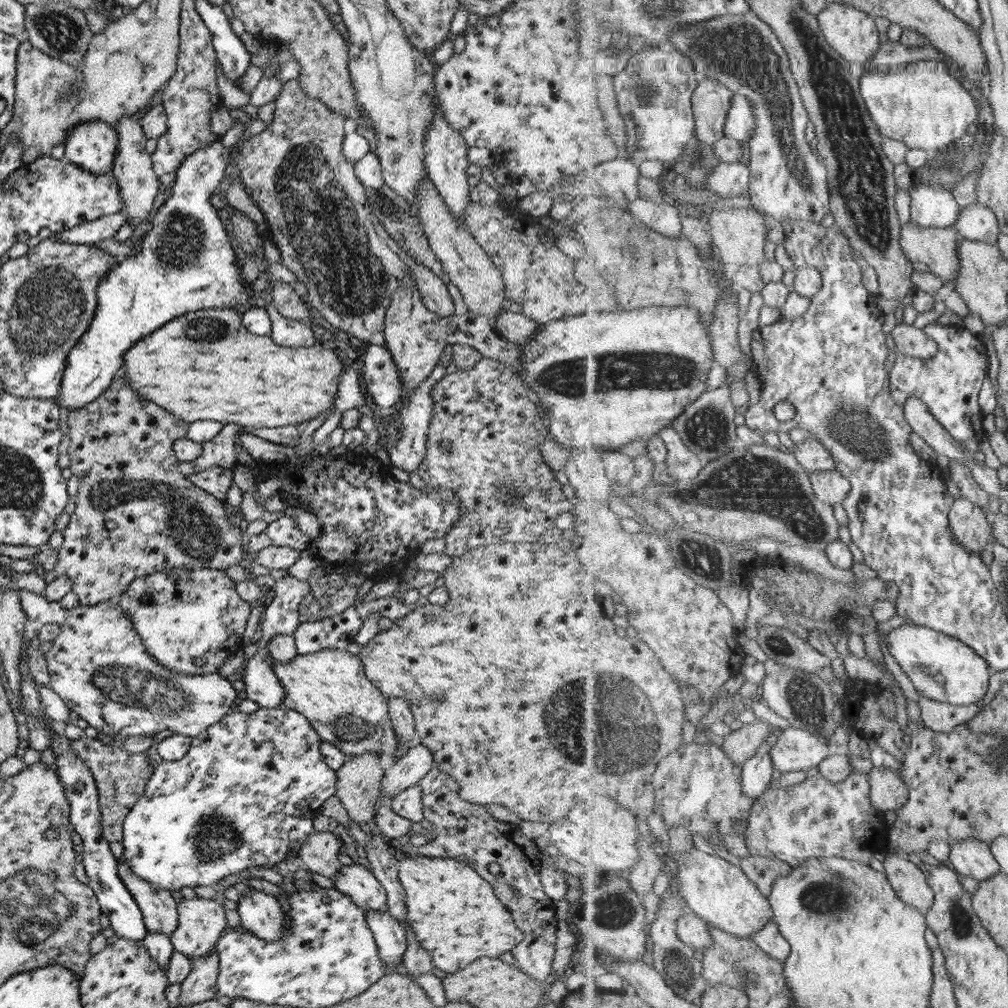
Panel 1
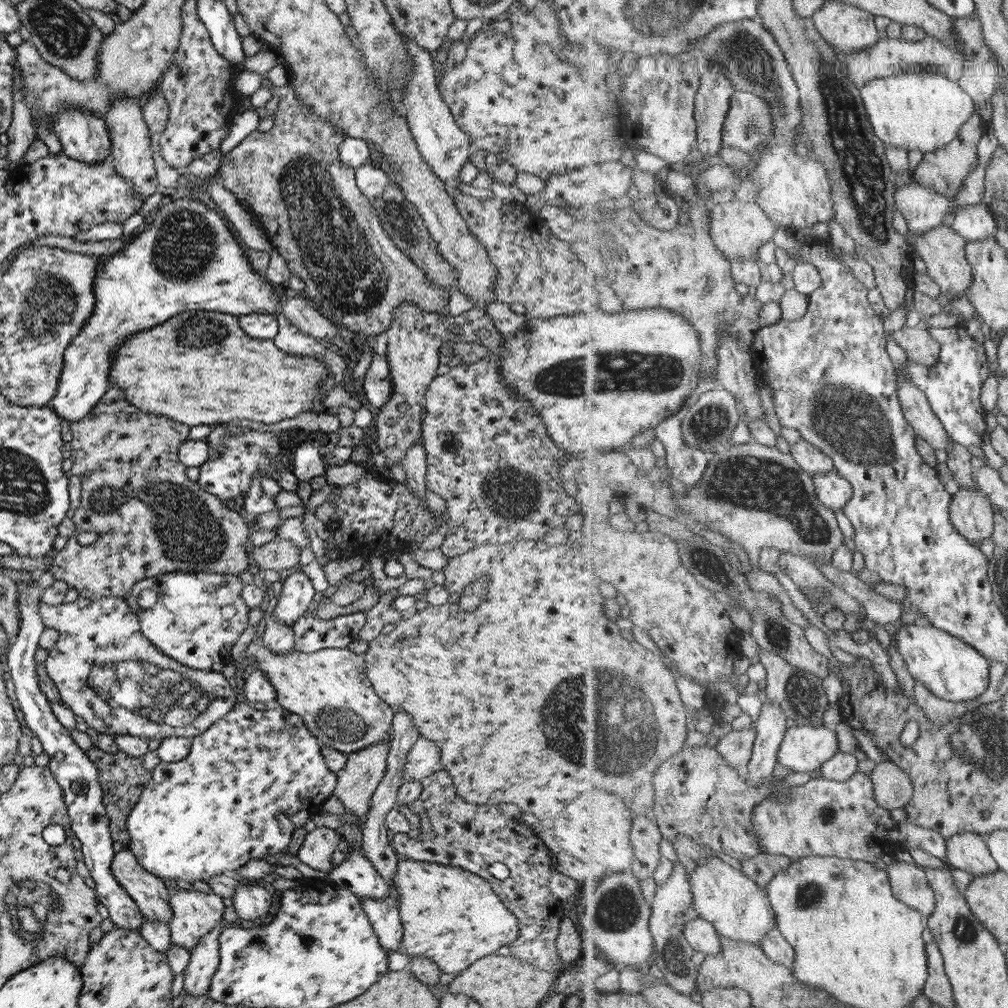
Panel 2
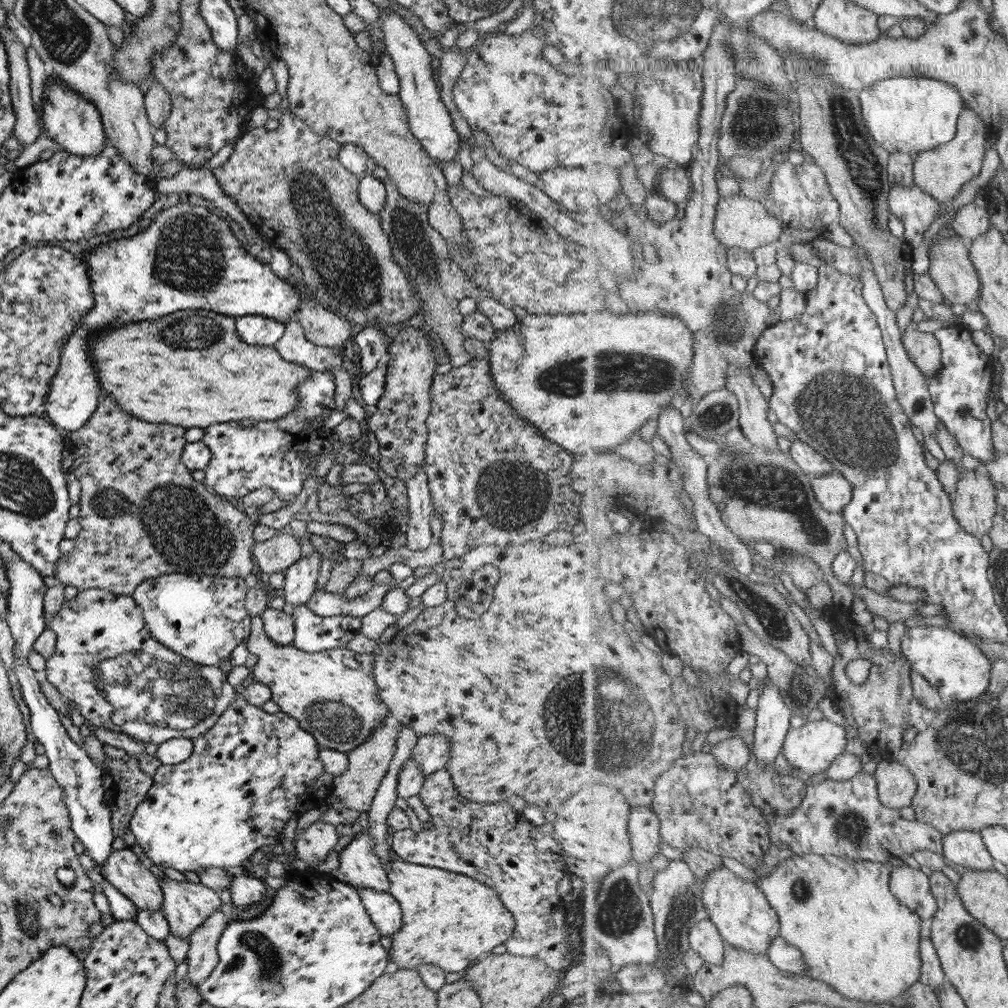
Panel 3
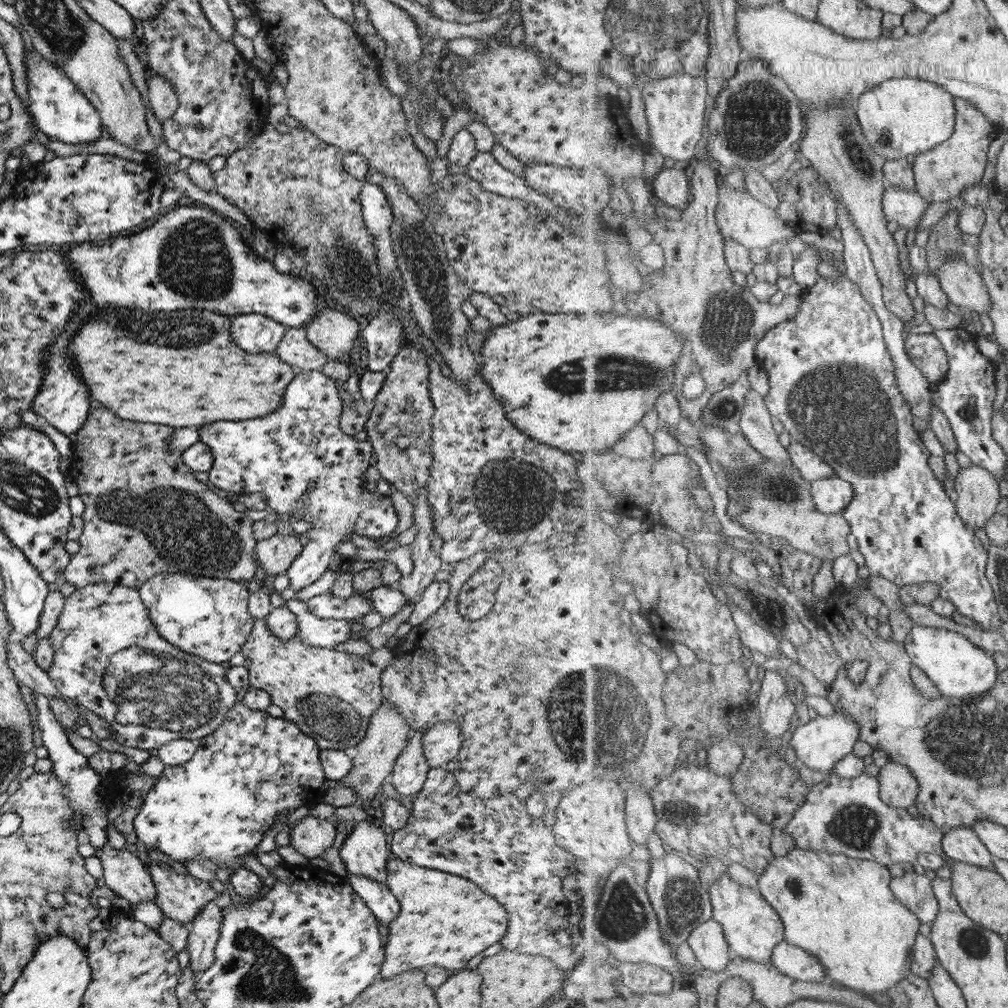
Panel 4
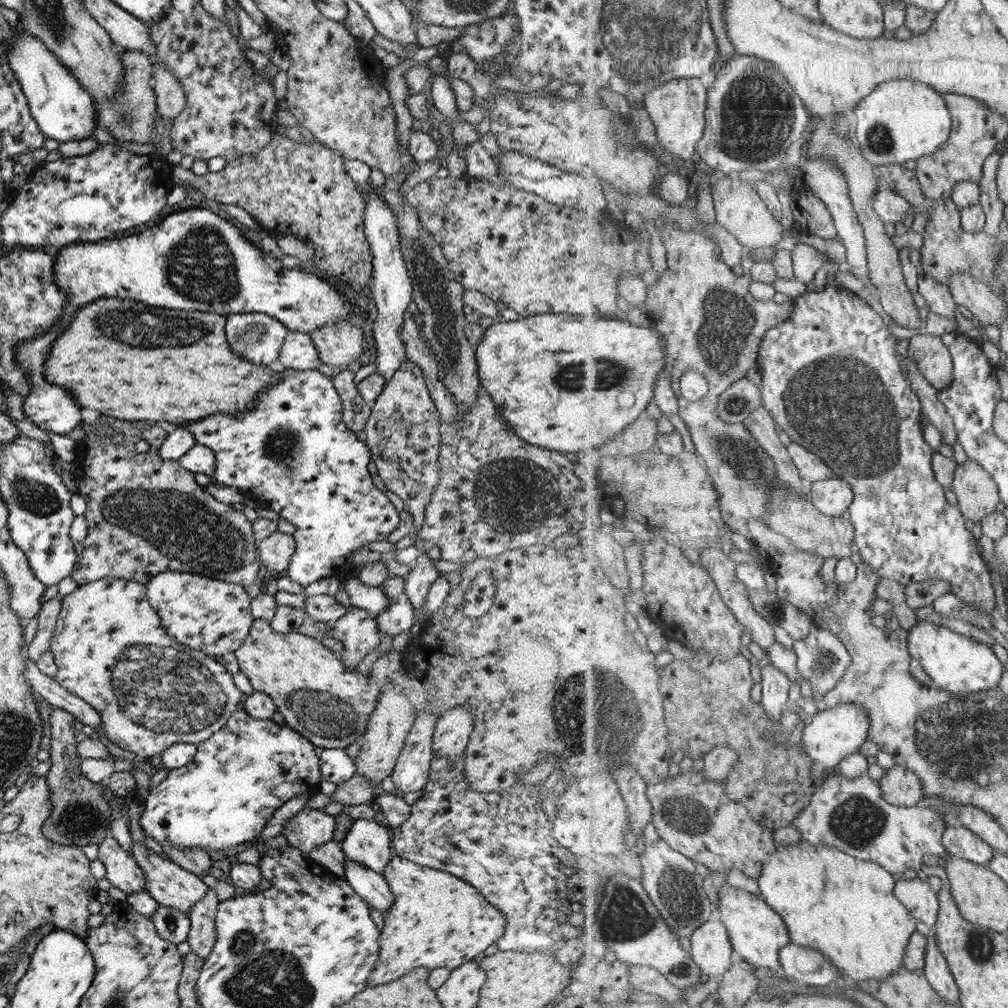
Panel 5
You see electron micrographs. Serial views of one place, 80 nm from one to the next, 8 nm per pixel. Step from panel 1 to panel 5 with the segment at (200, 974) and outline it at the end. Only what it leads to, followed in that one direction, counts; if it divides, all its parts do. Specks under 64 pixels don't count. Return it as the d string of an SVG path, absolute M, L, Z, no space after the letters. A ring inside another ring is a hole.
M209 888L186 914L190 920L186 941L193 955L197 955L202 962L207 959L215 942L214 916L217 905L215 891Z

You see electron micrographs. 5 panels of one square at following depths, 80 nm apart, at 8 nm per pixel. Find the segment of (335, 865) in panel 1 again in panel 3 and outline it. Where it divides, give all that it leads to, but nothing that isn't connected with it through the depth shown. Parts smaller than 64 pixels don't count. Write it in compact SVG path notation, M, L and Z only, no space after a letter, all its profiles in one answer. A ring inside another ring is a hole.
M317 820L296 834L294 851L309 866L313 862L324 860L327 852L335 846L337 838L333 825Z

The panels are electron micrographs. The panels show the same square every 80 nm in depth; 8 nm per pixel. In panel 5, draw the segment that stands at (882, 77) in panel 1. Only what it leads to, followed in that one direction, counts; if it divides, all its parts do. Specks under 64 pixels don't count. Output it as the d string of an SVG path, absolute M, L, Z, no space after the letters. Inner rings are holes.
M890 80L880 84L869 96L856 104L853 112L857 142L865 157L878 168L885 164L903 164L907 160L917 162L919 159L937 153L953 137L952 113L947 100L937 88L915 80Z

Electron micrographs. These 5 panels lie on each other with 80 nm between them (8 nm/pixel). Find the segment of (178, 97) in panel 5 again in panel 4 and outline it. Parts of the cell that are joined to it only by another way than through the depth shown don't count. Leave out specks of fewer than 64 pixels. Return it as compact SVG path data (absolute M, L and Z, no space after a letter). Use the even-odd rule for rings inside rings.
M149 73L148 81L147 104L149 104L152 115L161 123L175 113L178 98L171 83L161 75Z

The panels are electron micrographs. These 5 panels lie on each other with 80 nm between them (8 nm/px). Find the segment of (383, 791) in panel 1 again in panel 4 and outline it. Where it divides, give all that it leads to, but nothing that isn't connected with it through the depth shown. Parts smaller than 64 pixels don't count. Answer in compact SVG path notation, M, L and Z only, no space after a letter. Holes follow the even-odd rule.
M445 719L431 726L421 739L422 753L429 768L443 767L455 758L461 746L461 734L455 721Z

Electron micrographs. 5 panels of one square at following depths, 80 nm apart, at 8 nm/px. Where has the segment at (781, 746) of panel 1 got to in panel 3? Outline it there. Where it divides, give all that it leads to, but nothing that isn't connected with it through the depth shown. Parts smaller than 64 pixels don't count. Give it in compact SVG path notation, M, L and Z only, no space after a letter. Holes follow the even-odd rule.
M827 719L806 722L801 728L793 728L788 733L783 755L789 764L799 768L803 776L812 774L817 776L819 772L827 772L830 764L833 764L838 756L846 752L845 748L849 744L849 740L845 726L837 726L835 722L830 722Z

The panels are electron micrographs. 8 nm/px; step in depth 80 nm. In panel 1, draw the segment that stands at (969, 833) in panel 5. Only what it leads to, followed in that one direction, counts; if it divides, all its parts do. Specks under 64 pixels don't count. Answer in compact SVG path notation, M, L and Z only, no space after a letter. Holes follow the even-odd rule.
M973 837L952 844L949 865L961 876L973 878L979 884L1001 873L990 845Z

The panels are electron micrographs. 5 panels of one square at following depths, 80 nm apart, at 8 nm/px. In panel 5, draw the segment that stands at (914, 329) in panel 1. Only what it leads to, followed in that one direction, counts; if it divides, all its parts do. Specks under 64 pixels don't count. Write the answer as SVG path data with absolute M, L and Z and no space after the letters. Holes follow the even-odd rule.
M922 331L910 336L908 354L923 376L939 391L950 388L954 379L954 360L941 336Z

